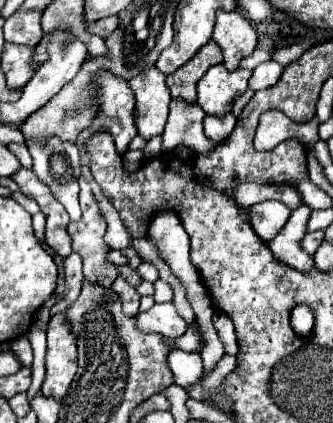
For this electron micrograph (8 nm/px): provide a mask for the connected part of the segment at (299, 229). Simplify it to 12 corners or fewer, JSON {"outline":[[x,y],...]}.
{"outline":[[308,205],[292,209],[288,223],[266,243],[278,261],[302,273],[314,269],[300,241]]}

